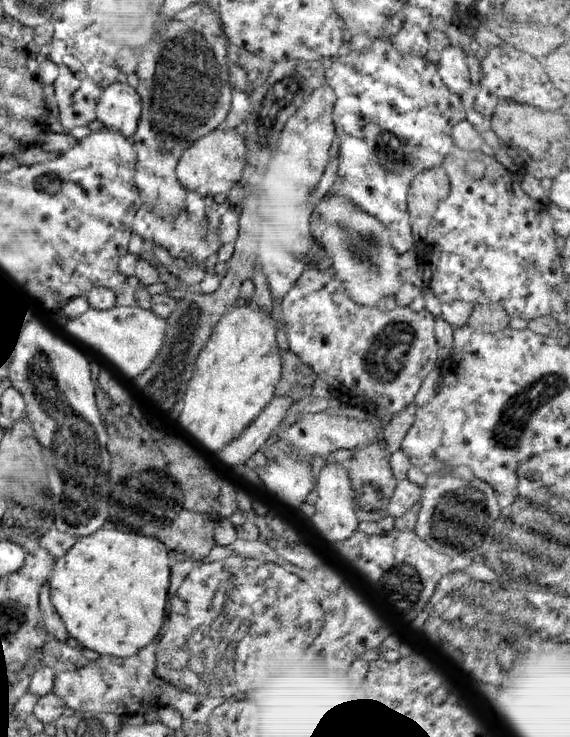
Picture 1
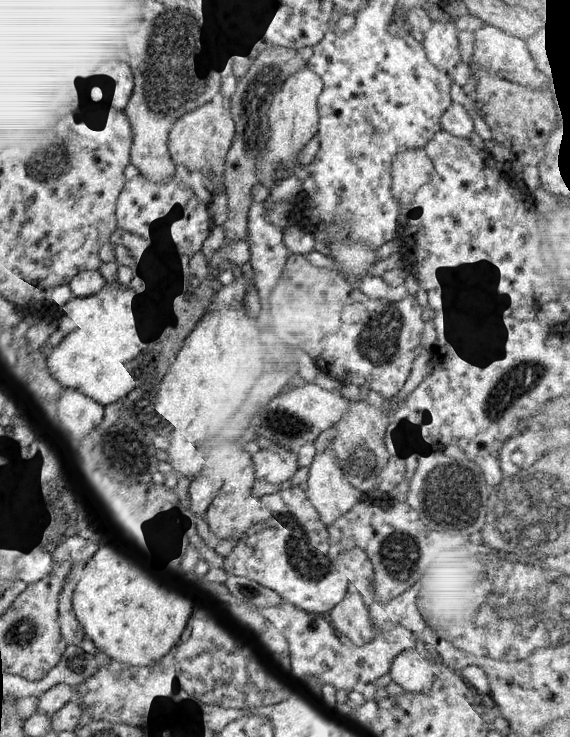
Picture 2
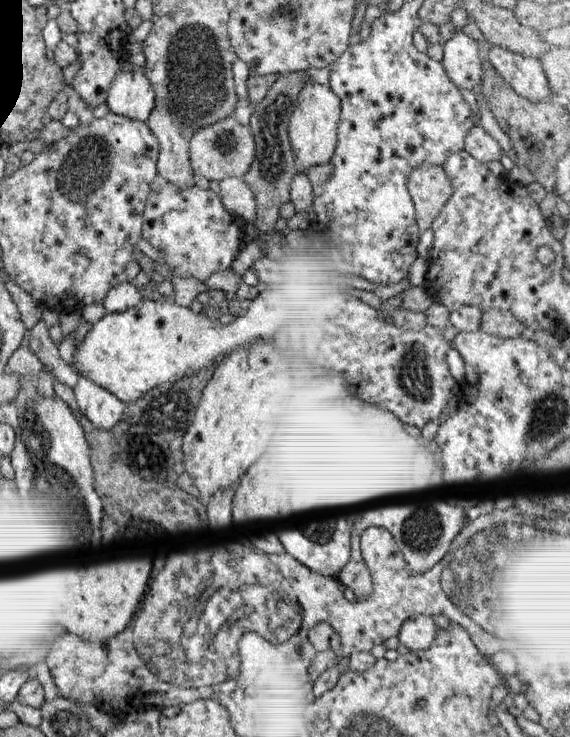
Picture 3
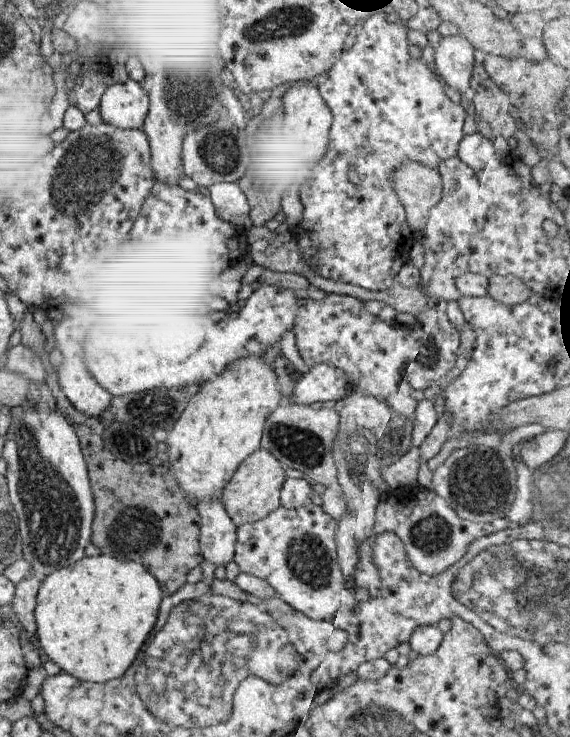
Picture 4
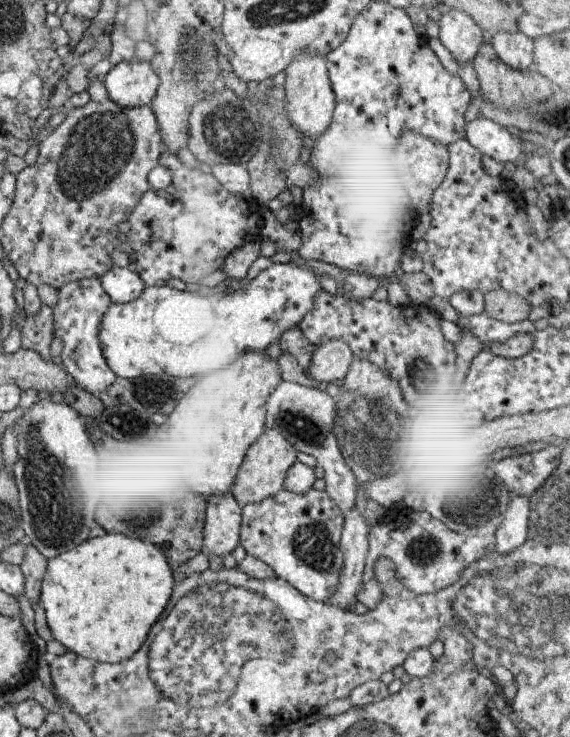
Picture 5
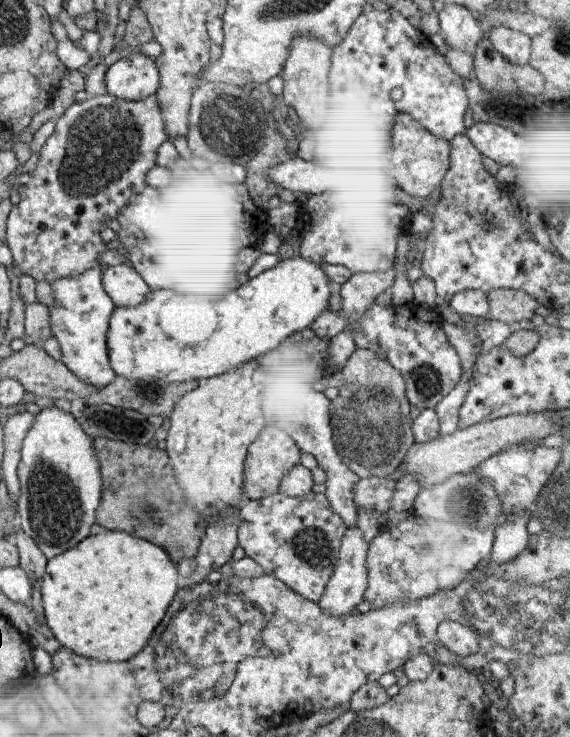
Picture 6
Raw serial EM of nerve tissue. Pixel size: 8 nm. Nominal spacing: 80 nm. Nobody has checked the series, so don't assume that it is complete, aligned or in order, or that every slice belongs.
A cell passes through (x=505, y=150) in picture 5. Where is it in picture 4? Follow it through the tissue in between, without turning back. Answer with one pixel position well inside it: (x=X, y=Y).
(x=478, y=152)

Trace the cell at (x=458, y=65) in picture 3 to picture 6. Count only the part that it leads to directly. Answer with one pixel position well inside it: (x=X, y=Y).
(x=459, y=27)

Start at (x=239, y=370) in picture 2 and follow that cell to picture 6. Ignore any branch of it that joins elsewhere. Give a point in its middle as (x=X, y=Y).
(x=212, y=427)

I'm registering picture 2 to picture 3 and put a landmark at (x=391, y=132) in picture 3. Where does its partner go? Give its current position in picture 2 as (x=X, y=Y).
(x=372, y=110)

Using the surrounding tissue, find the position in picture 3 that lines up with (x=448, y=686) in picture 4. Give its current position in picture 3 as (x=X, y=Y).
(x=440, y=688)

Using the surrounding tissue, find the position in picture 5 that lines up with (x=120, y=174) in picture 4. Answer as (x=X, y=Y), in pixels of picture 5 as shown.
(x=126, y=156)

